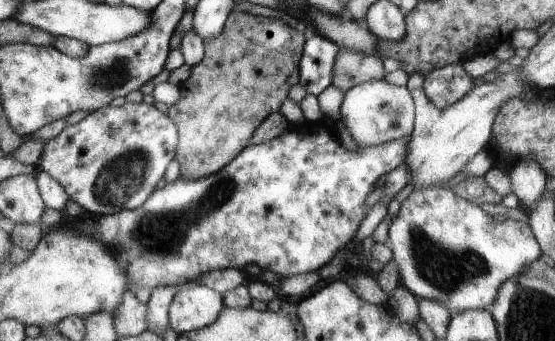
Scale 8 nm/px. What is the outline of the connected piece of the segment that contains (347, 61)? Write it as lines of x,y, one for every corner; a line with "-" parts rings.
339,47
332,66
332,87
347,92
355,85
384,79
382,59
376,54

